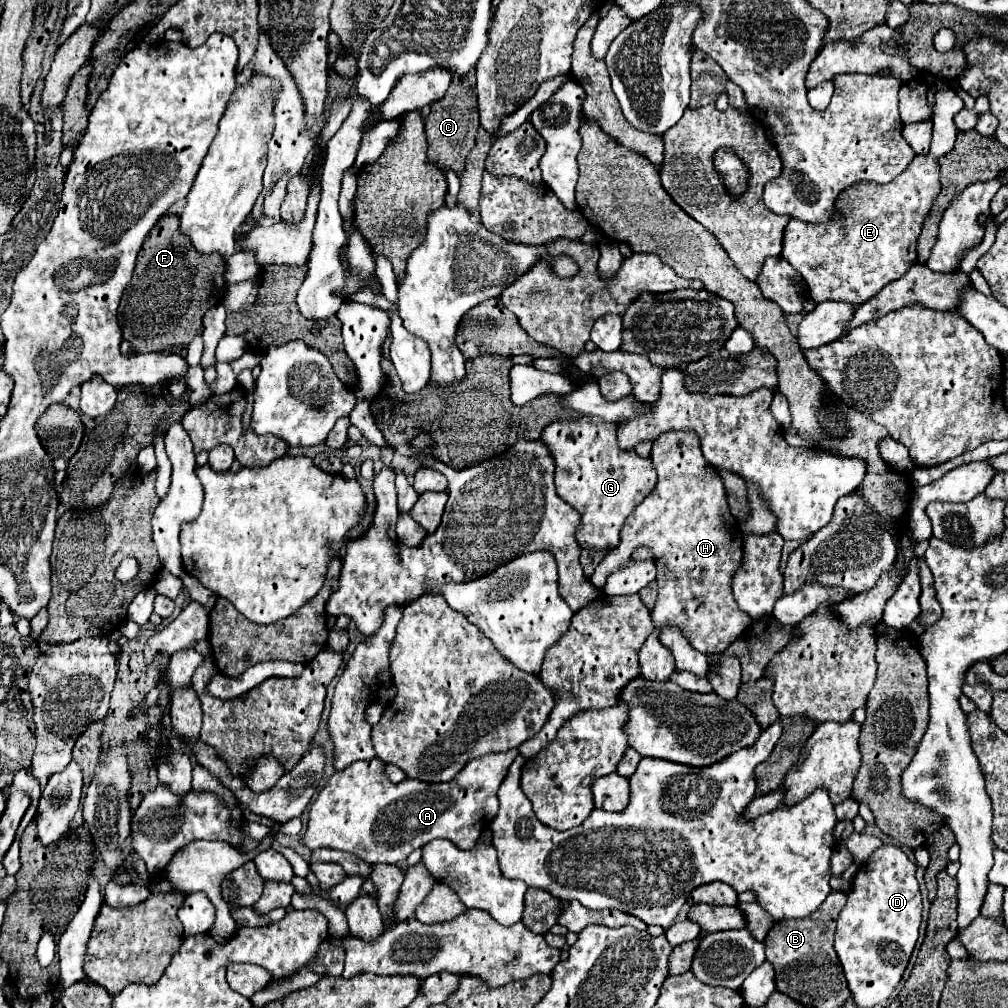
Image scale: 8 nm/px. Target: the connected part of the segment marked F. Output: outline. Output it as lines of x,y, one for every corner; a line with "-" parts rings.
164,215
148,233
142,251
138,253
132,281
118,307
118,323
124,339
136,353
186,347
204,331
204,313
218,307
224,299
224,269
226,263
220,255
196,255
196,251
192,251
192,243
188,243
188,239
184,239
178,231
178,217

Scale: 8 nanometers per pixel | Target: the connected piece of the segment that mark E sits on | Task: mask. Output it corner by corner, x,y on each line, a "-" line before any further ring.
940,91
936,97
934,137
928,155
916,155
890,183
880,185
862,181
846,187
836,199
832,219
824,223
790,219
784,229
782,257
804,277
814,305
826,299
862,305
882,287
908,273
916,263
916,245
922,223
942,189
938,159
954,147
958,135
954,115
962,107
964,101
954,91

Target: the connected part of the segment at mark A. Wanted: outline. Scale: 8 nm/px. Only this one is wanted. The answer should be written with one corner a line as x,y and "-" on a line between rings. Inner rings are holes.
512,749
472,759
464,771
448,783
424,783
406,777
394,785
384,775
384,763
380,759
350,763
328,779
312,803
304,843
308,849
328,847
348,851
370,865
402,865
414,849
424,847
432,839
448,839
460,849
472,849
480,833
496,817
496,793
516,755
518,749

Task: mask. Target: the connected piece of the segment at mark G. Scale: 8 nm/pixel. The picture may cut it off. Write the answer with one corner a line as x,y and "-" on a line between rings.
582,417
582,419
570,419
570,421
568,419
554,421
542,431
540,441
548,447
556,463
556,473
554,473
556,493
582,515
582,529
578,535
580,545
592,551
614,549
620,539
620,529
624,527
626,517
638,507
638,503
646,499
646,495
656,485
656,469
652,467
652,461
642,459
634,451
620,451
616,447
616,425
604,419

